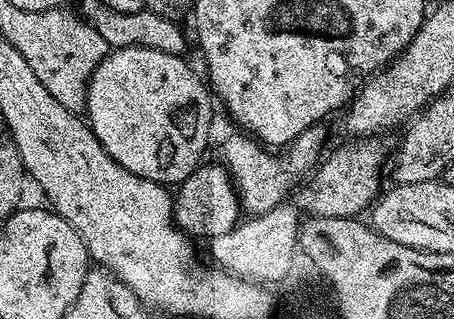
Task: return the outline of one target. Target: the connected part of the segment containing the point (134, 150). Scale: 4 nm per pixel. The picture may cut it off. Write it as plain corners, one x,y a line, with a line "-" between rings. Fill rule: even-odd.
135,45
134,47
126,47
125,49
113,49
100,66
93,71
87,90
87,106
86,120
92,126
94,135
98,139
98,143
102,143
102,147
110,155
110,159
114,159
122,167
126,167
126,171
130,171
134,175
138,175
142,179
150,179
157,181
165,187
175,187
192,174
196,168
205,160
204,148
208,145
208,132
212,129
212,101
210,89
207,84
184,62
185,58
181,55
166,55
166,51
154,51
150,47
142,47

